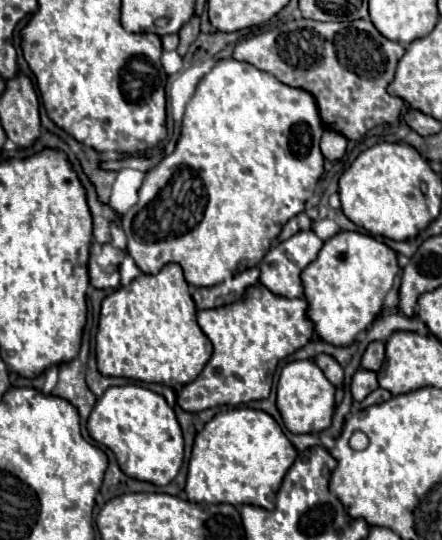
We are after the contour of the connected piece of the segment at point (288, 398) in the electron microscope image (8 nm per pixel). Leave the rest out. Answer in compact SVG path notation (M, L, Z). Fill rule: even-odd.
M312 359L288 363L278 381L276 405L290 433L320 433L330 427L334 413L334 385L324 377L322 369Z

